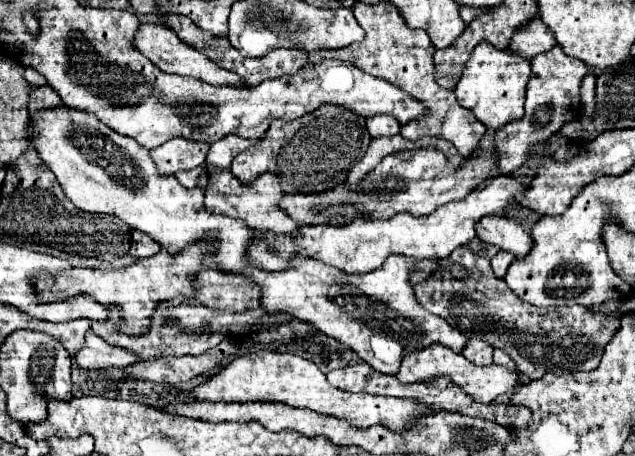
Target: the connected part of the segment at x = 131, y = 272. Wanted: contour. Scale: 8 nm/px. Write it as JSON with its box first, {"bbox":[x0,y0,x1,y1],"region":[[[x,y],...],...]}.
{"bbox":[37,246,215,334],"region":[[[189,246],[187,250],[171,256],[167,250],[161,250],[159,254],[139,260],[127,268],[119,270],[89,270],[89,268],[75,268],[71,272],[59,274],[59,276],[37,276],[37,292],[41,300],[61,300],[61,298],[71,298],[75,294],[91,294],[97,302],[109,306],[109,304],[119,304],[123,308],[123,324],[117,324],[119,332],[123,334],[145,334],[149,330],[149,318],[153,314],[153,308],[161,300],[169,300],[175,296],[191,296],[195,294],[191,286],[191,278],[195,270],[201,268],[215,268],[211,258],[207,258],[207,252],[203,246]]]}

